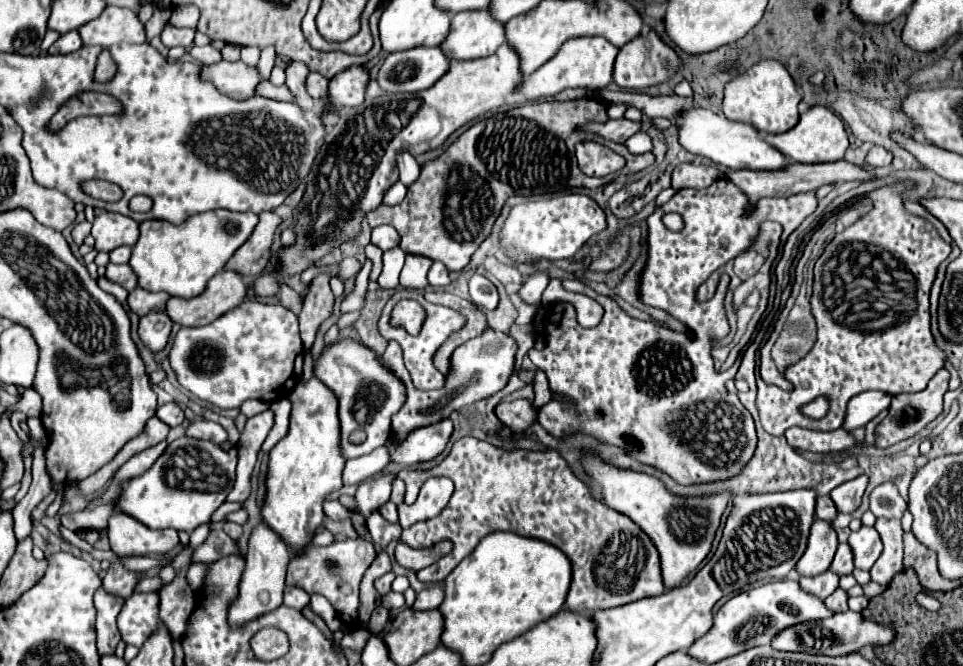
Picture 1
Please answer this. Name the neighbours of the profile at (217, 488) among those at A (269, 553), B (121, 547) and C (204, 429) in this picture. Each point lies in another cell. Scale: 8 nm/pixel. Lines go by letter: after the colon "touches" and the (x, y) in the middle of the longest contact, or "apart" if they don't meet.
A: apart
B: touches (145, 523)
C: touches (205, 440)

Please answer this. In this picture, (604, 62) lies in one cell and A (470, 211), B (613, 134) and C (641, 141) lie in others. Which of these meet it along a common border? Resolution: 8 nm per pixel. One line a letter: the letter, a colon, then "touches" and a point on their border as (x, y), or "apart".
A: touches (537, 101)
B: apart
C: apart

